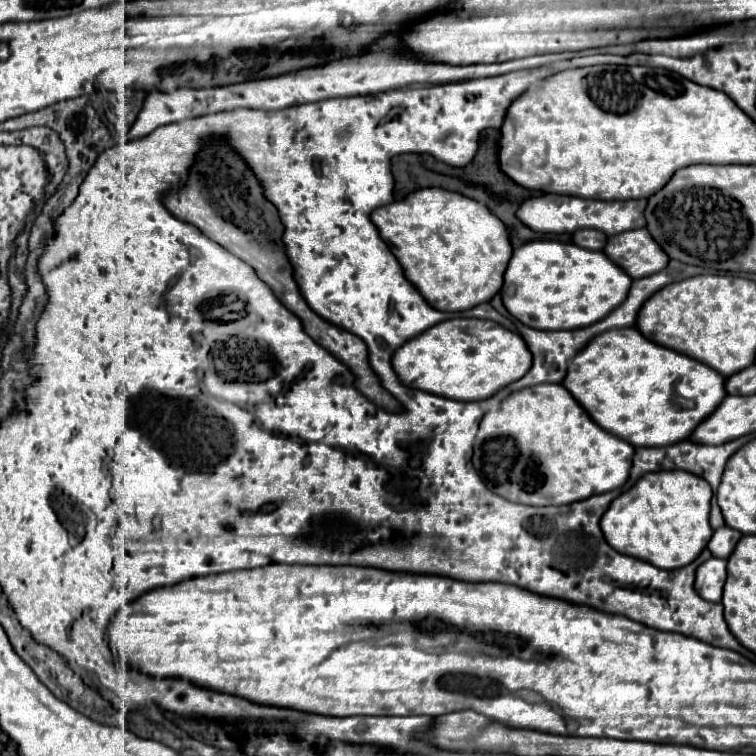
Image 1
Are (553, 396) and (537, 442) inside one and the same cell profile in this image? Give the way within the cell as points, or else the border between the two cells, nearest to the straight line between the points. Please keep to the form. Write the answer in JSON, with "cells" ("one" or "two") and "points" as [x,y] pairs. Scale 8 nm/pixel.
{"cells":"one","points":[[560,413],[549,433]]}

